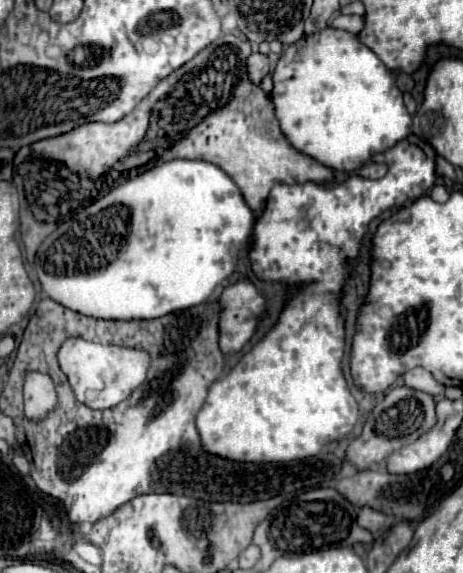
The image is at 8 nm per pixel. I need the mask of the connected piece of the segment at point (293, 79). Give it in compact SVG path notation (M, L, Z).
M327 27L319 33L305 35L297 45L287 47L285 55L279 59L273 85L271 101L277 109L281 129L289 133L289 141L331 169L363 173L363 163L369 157L393 147L411 133L411 115L405 109L403 95L397 89L393 75L369 47L357 41L353 33Z

